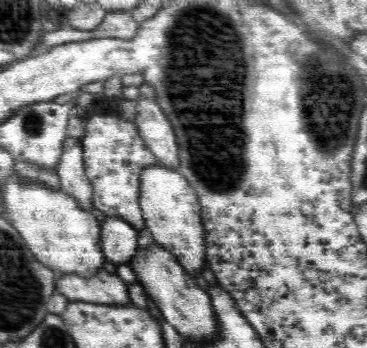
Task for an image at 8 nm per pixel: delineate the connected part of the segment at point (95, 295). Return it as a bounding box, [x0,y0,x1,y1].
[55,268,132,305]

